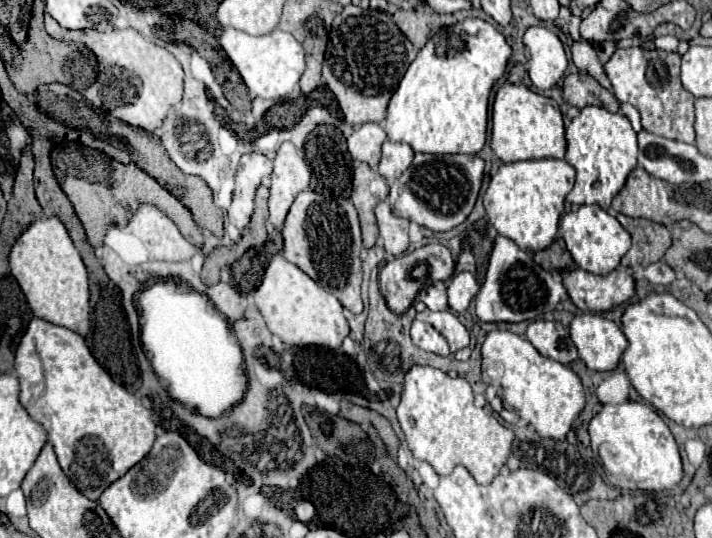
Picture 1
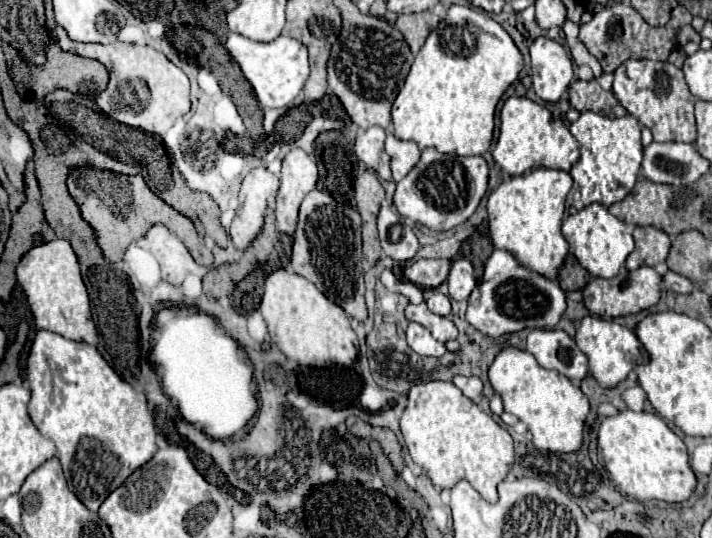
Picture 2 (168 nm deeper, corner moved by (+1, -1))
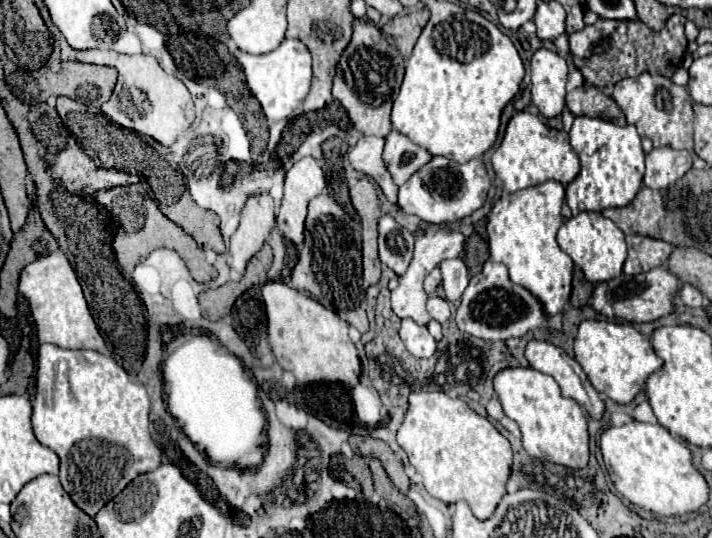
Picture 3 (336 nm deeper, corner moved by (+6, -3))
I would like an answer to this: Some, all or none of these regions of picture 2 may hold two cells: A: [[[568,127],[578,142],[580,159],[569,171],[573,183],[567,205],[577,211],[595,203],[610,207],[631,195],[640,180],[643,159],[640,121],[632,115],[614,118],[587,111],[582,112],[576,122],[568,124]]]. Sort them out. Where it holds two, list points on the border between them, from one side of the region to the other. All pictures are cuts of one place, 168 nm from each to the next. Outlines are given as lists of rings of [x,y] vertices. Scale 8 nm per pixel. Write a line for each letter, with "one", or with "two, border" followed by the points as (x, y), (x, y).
A: one

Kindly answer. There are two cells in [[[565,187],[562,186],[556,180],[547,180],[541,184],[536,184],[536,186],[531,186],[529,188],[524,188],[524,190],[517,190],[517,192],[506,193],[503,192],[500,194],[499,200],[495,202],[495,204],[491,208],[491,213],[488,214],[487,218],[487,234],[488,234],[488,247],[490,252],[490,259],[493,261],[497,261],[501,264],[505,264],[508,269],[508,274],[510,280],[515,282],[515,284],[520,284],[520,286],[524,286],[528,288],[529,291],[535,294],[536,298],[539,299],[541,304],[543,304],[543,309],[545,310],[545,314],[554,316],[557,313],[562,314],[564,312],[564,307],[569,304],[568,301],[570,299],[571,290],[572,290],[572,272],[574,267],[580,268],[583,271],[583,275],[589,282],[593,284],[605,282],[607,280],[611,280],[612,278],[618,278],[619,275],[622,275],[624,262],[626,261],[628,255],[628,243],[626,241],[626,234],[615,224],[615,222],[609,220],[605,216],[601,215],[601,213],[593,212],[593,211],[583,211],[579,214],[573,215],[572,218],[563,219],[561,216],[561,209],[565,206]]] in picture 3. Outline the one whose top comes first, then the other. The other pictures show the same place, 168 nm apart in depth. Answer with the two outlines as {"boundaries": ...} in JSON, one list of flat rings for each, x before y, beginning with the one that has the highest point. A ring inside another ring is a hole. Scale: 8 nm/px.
{"boundaries":[[[556,180,517,192,503,192,492,206,486,224,490,259,505,264,510,280,533,292,550,317,564,312,572,290,574,262,561,250,556,239,564,221,561,216,564,198,565,187]],[[583,211,572,218,564,219,563,225,557,231,556,239,561,250,573,260,574,267,580,268,589,282,596,284,622,275,628,255,626,234,615,222,601,213]]]}

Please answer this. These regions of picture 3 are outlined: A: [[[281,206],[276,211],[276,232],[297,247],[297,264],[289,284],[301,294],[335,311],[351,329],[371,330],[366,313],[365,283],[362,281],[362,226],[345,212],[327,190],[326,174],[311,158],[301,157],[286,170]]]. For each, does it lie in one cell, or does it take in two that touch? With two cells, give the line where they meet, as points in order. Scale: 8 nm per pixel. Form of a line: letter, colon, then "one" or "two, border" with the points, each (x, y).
A: two, border (325, 191), (315, 195), (308, 202), (304, 219), (303, 239), (296, 246)

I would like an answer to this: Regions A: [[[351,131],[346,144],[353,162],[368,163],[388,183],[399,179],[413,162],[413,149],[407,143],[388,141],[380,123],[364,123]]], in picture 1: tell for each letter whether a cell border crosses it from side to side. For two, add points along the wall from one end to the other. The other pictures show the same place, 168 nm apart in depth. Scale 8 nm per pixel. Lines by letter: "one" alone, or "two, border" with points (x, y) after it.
A: two, border (387, 140), (381, 145), (381, 154), (375, 167), (376, 169)

